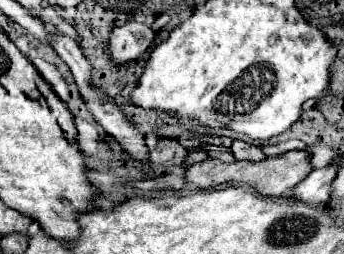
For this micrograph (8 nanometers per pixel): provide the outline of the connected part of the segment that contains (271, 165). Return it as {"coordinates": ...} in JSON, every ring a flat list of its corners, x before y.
{"coordinates":[[288,151,272,159,266,157,264,161,258,161,258,163,250,163,250,161,224,163,220,159,206,159,186,169,186,181,192,189,212,189,222,183,242,183,242,185,254,187,262,195,280,197,280,195,286,195,286,191,294,189,302,179,306,179,310,171,312,171,312,165,310,165,310,155,306,151]]}

